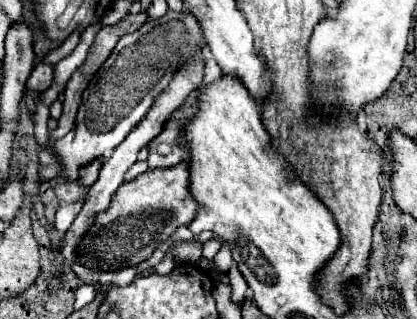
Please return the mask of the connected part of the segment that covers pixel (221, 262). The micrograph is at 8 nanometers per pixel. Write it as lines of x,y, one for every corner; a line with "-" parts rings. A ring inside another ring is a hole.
223,244
223,248
221,248
221,250
217,252
217,256
213,258
213,262
217,264
217,268
219,268
223,274
227,274
227,272
229,272
233,258
231,258
231,250
229,250
229,246
227,246
227,244

